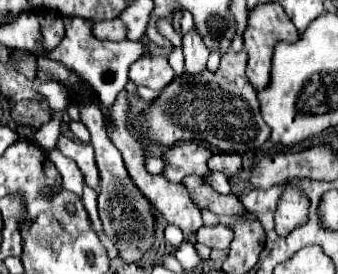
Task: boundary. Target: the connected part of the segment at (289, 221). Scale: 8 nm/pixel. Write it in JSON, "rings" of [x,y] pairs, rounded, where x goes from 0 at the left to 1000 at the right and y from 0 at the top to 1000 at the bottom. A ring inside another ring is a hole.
{"rings":[[[861,686],[843,693],[831,715],[820,781],[814,781],[820,847],[837,854],[849,839],[849,854],[855,854],[873,825],[896,818],[908,796],[908,752],[914,752],[914,737],[891,701],[861,693]]]}

